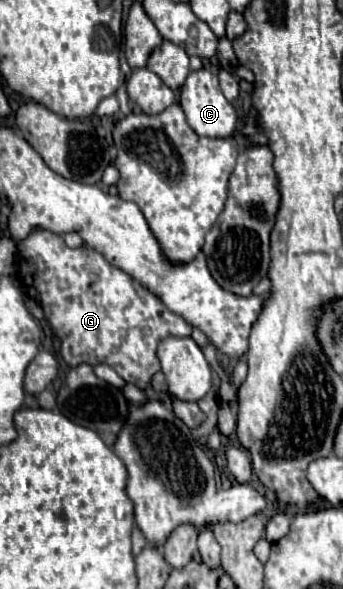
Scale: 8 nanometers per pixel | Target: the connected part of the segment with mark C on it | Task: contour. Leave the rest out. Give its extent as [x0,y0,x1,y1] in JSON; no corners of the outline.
[180,69,238,139]

